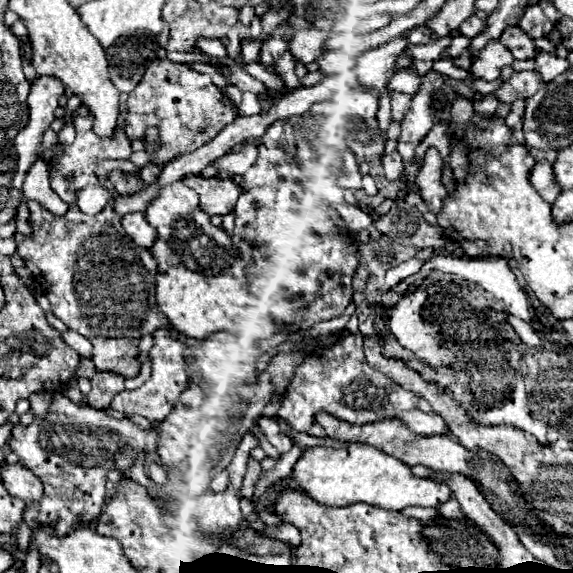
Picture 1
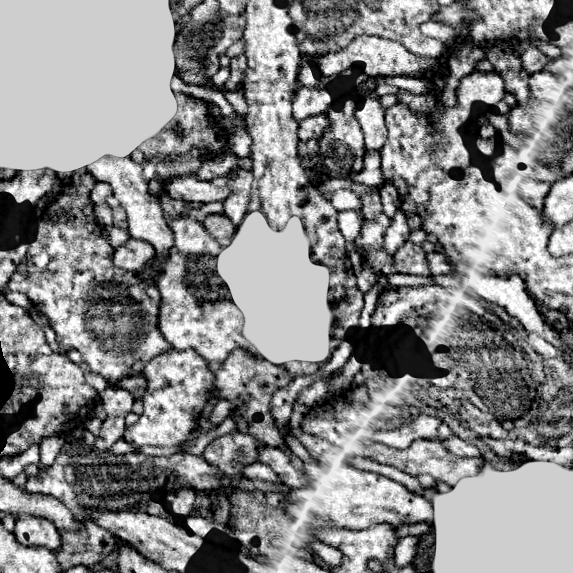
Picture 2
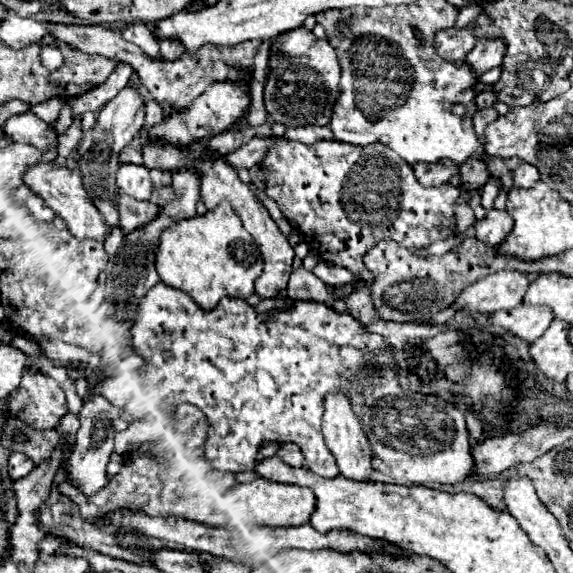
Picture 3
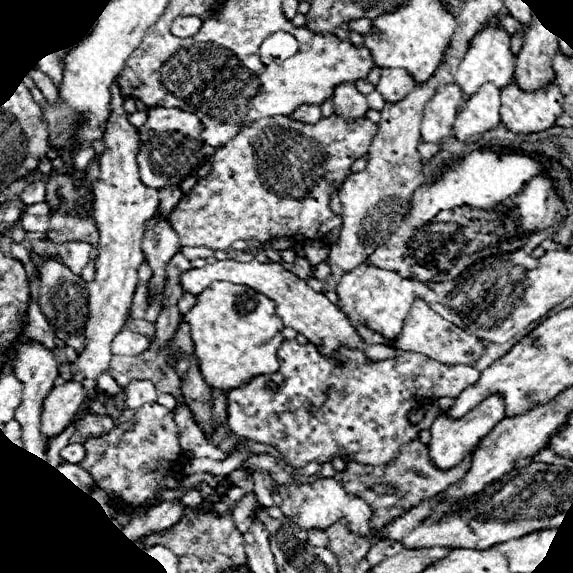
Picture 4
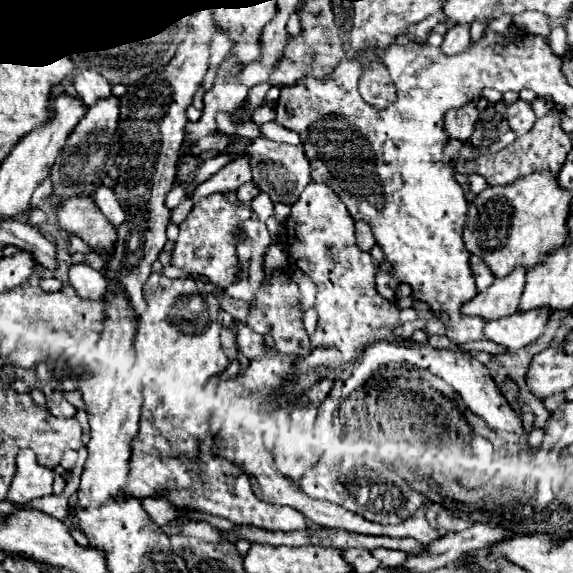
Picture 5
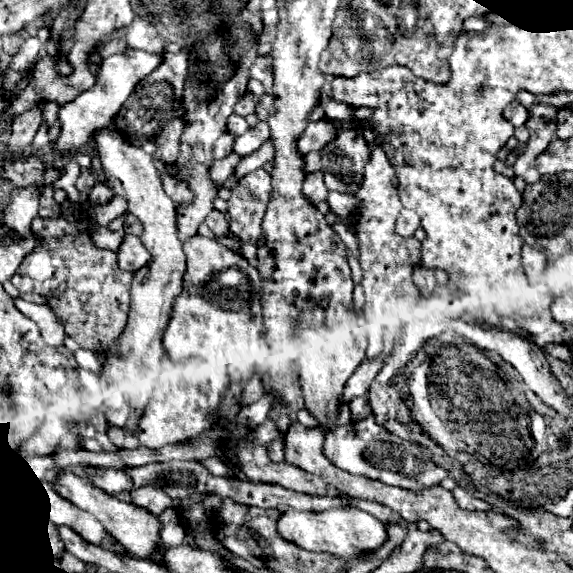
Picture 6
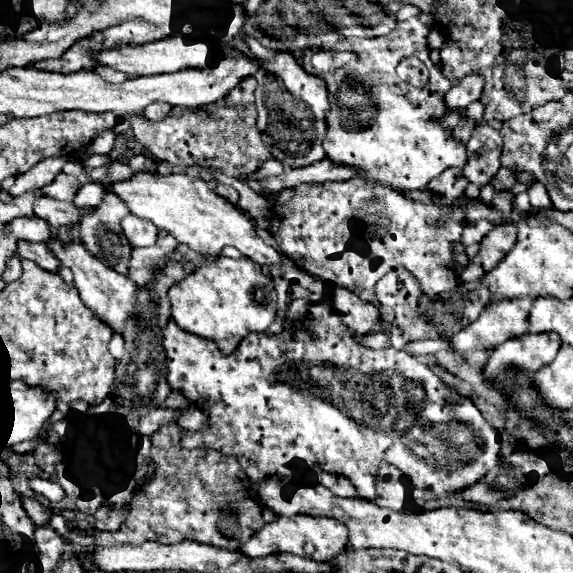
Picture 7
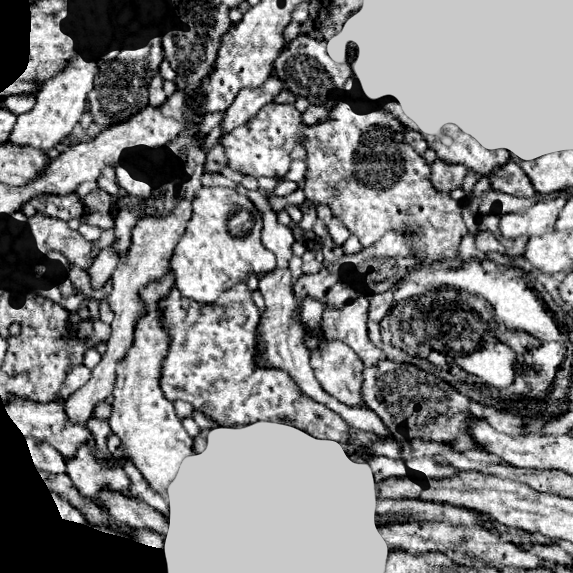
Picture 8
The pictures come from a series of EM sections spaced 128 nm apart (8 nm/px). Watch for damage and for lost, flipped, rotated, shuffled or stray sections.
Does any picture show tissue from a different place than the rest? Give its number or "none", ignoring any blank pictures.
none

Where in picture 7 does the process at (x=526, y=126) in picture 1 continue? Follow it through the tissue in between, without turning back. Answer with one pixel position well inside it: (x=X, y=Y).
(x=546, y=261)

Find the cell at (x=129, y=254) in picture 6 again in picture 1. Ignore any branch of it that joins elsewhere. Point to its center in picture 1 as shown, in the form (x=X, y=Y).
(x=138, y=229)

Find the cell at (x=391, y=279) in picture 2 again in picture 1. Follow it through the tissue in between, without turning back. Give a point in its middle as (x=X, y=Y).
(x=206, y=293)

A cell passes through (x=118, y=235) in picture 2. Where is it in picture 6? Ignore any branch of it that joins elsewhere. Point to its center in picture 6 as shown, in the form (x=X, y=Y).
(x=103, y=239)

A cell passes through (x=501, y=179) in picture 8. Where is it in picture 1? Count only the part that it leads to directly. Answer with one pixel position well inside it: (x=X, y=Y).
(x=542, y=179)

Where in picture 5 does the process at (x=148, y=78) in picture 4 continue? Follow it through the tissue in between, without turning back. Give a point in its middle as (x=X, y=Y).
(x=389, y=166)

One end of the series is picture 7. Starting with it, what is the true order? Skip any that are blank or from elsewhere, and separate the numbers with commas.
7, 3, 4, 8, 5, 6, 2, 1

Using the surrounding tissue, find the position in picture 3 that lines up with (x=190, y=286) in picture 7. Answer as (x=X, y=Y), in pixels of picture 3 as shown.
(x=178, y=237)

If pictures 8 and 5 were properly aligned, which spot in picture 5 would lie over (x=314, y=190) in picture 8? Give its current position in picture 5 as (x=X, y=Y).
(x=265, y=282)

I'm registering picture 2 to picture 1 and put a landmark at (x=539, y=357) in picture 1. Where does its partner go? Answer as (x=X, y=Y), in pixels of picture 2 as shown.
(x=551, y=373)

